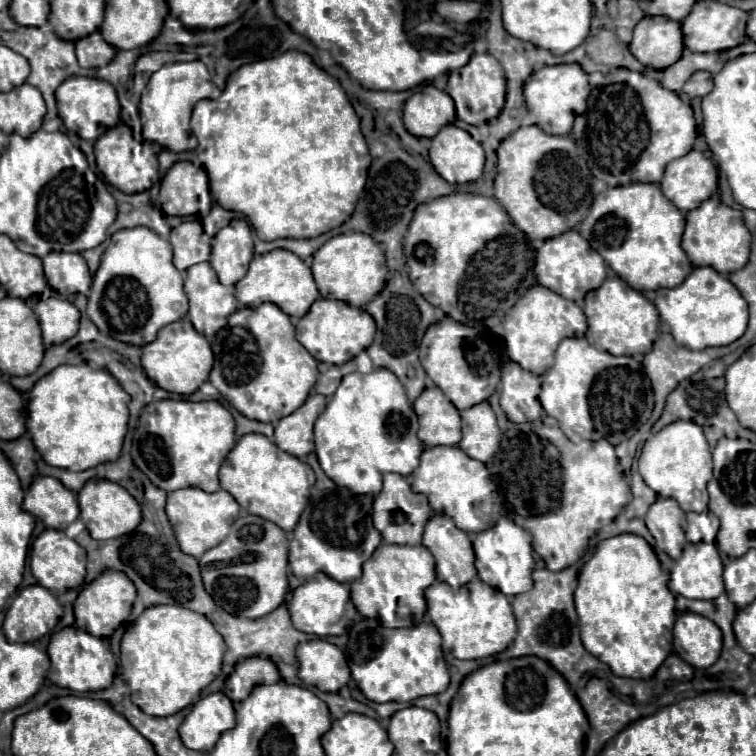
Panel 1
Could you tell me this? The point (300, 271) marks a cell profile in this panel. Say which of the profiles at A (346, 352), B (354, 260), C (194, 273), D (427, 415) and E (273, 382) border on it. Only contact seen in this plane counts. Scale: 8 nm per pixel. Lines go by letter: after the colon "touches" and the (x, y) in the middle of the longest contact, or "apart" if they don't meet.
A: touches (309, 309)
B: touches (314, 280)
C: touches (235, 296)
D: apart
E: touches (271, 303)

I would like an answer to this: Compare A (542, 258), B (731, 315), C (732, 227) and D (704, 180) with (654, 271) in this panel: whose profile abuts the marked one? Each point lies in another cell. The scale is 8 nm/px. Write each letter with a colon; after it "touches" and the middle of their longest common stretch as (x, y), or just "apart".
A: touches (592, 248)
B: touches (676, 285)
C: touches (681, 242)
D: touches (669, 199)

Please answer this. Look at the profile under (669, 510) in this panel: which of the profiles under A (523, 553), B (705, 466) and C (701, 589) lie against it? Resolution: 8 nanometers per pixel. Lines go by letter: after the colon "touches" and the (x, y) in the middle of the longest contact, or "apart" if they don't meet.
A: apart
B: touches (675, 501)
C: touches (682, 551)

